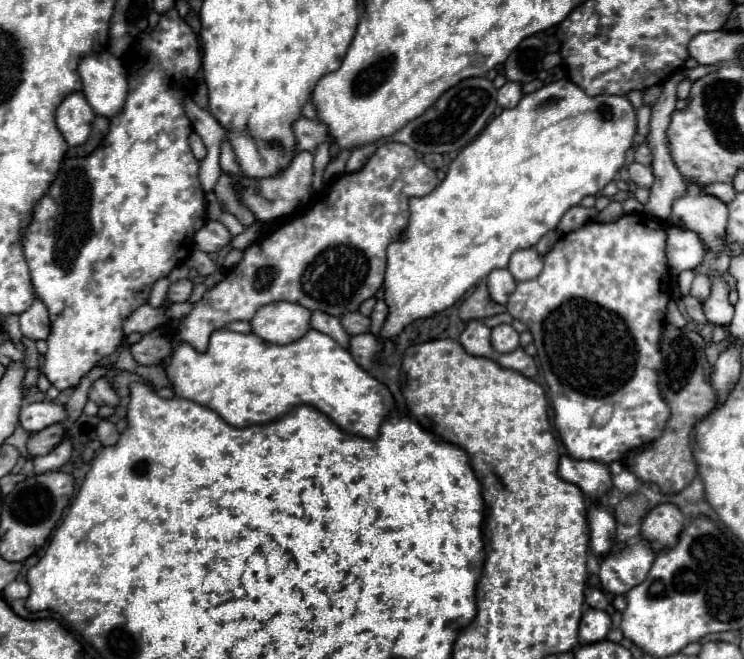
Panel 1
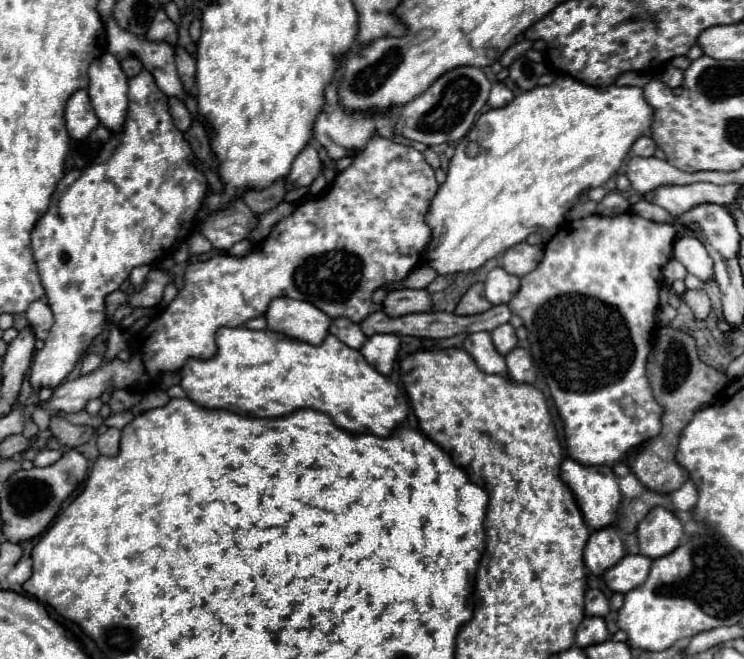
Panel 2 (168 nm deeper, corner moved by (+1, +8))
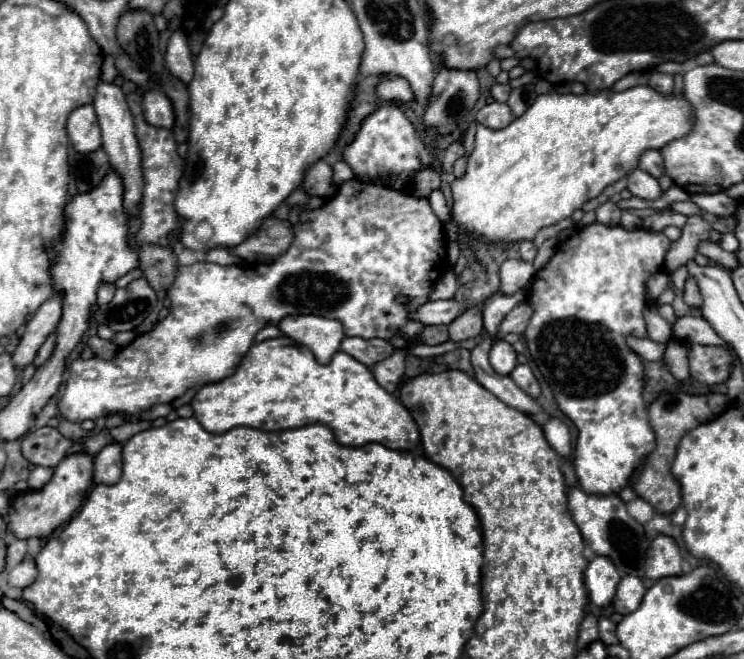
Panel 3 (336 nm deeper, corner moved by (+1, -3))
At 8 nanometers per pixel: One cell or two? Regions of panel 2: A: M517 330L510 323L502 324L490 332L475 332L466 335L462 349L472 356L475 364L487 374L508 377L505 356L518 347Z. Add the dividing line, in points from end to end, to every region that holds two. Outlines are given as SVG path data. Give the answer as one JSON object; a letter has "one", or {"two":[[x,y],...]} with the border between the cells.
{"A":{"two":[[491,333],[492,343],[503,357]]}}

